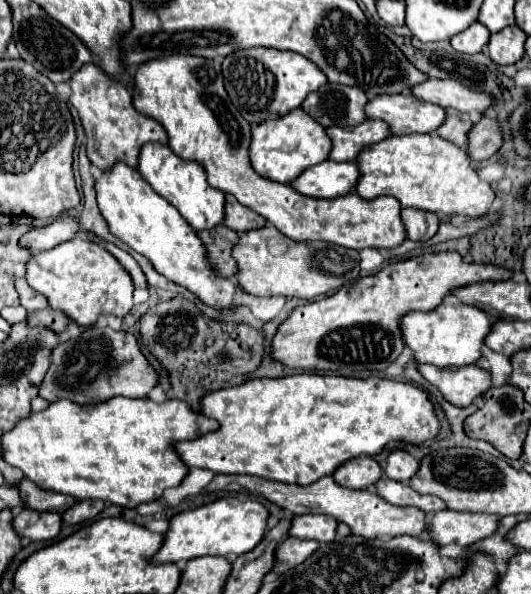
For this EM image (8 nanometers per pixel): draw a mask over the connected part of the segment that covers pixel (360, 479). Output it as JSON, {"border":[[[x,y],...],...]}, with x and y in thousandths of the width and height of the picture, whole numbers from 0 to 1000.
{"border":[[[702,769],[657,773],[627,796],[631,810],[657,823],[691,823],[702,813],[710,813],[718,800],[721,800],[721,786]]]}

